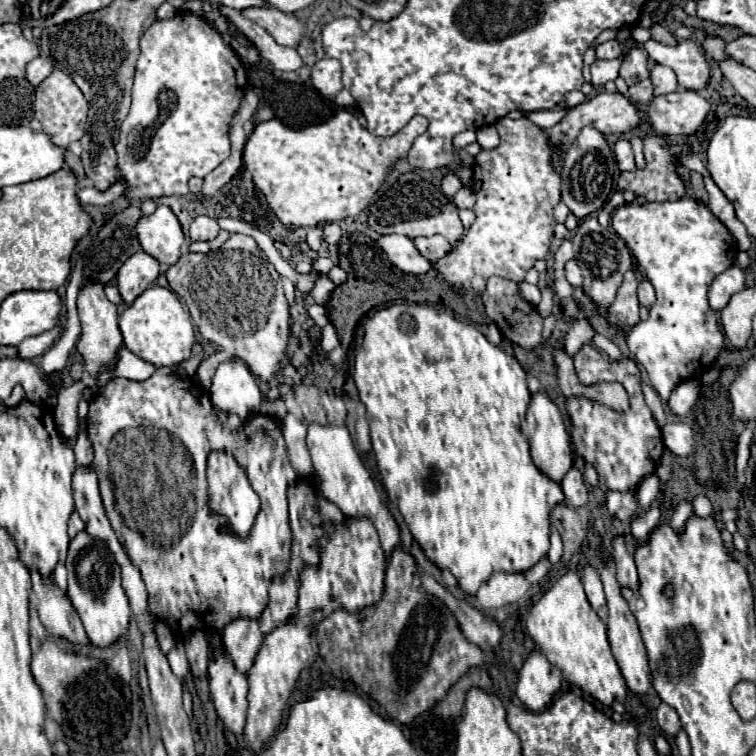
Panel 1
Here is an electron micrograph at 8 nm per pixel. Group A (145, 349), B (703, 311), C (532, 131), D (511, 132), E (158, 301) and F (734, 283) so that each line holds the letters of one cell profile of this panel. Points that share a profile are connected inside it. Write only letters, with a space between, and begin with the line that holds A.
A E
B
C D
F

